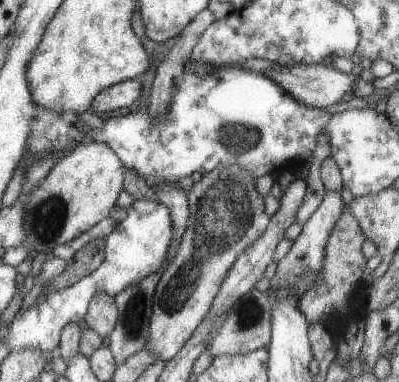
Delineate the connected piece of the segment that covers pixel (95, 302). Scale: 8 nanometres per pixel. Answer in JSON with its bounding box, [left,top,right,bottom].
[82,293,118,337]

